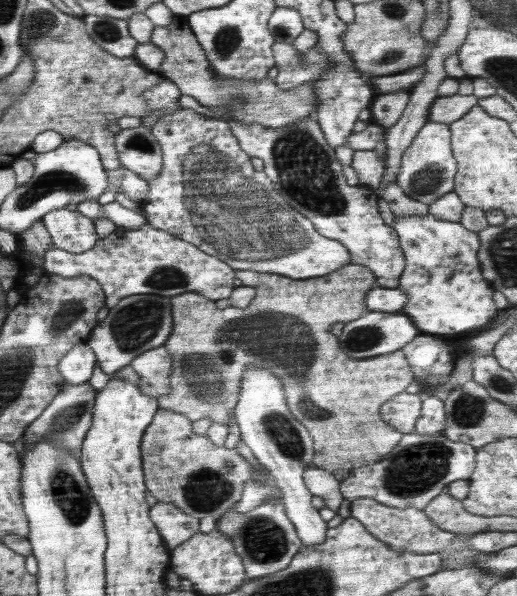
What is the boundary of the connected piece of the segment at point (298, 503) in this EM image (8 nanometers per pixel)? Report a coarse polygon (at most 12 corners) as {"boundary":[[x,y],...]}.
{"boundary":[[249,365],[234,415],[240,439],[283,493],[303,546],[328,525],[303,480],[313,438],[283,381]]}

